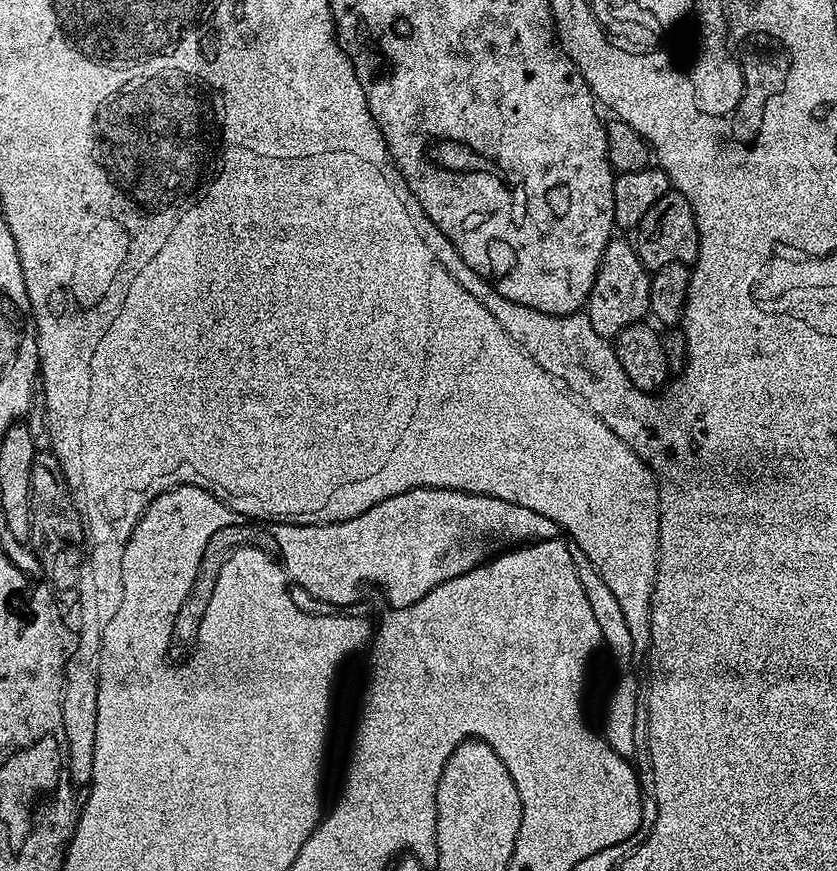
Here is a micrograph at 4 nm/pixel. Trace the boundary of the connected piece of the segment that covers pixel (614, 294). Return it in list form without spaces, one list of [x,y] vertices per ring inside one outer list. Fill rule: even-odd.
[[[612,239],[602,254],[602,262],[598,266],[598,274],[594,278],[594,286],[590,290],[586,305],[586,315],[590,318],[590,326],[594,326],[594,334],[598,334],[603,340],[611,341],[622,330],[626,330],[626,326],[641,323],[649,315],[651,281],[649,269],[645,268],[638,258],[633,241]]]

